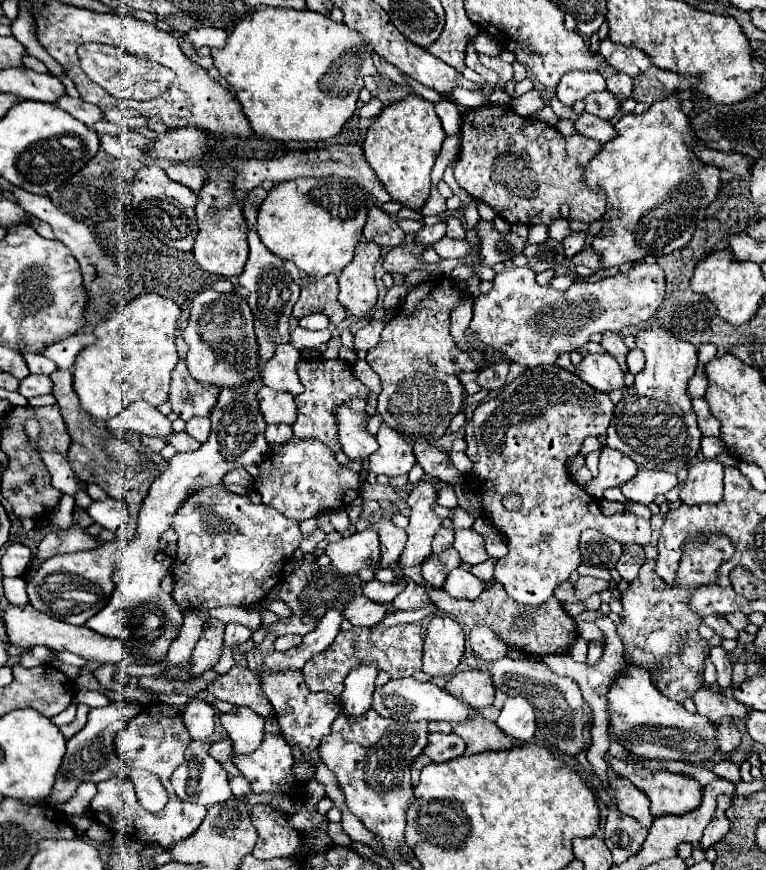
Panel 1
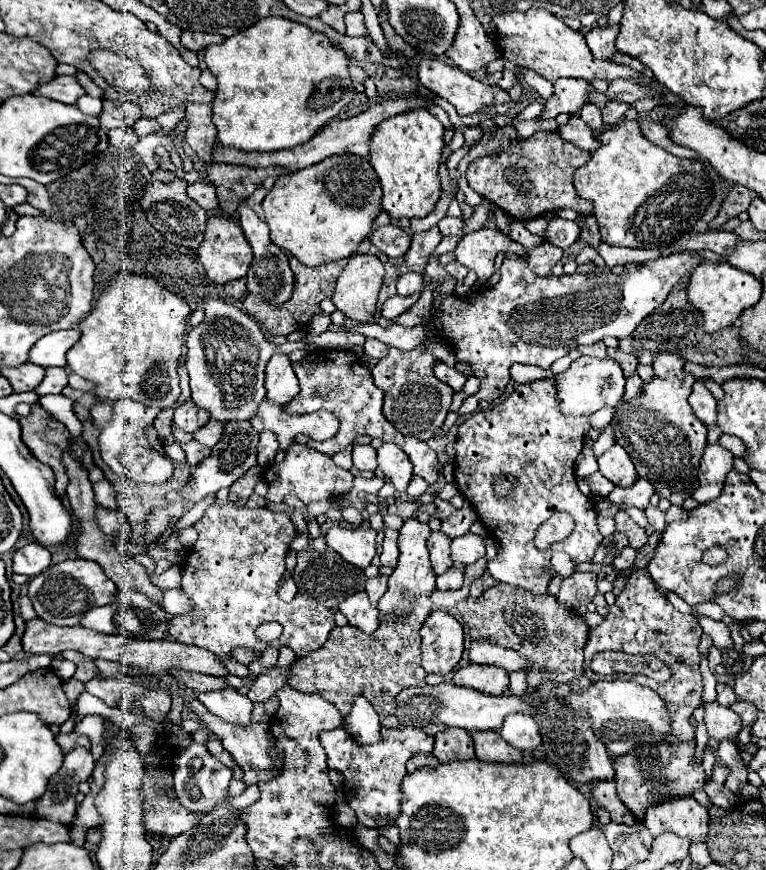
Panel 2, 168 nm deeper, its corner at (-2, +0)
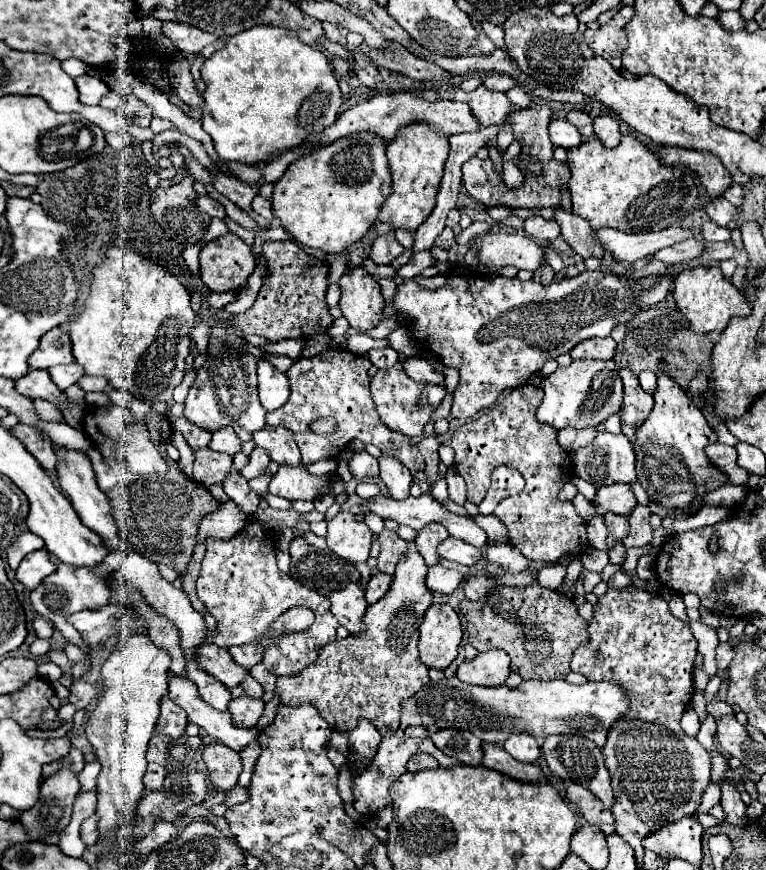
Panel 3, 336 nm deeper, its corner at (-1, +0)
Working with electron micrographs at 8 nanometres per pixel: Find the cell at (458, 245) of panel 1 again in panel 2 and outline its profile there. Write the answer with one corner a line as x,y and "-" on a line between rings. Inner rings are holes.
481,229
459,241
455,259
467,269
475,269
479,281
485,281
495,273
495,257
505,251
513,251
519,257
525,255
525,247
509,239
509,235
501,233
499,229

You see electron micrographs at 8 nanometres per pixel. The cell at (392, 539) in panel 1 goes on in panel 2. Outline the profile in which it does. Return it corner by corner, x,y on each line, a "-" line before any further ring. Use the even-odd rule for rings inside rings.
385,529
385,539
383,539
383,547
381,547
381,565
387,567
395,567
397,565
397,557
399,557
399,549
397,549
397,531
393,529

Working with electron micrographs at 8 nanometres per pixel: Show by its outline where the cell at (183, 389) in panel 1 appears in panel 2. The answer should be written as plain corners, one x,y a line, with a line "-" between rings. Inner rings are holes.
187,401
183,403
177,411
175,411
175,417
173,417
175,425
183,431
189,431
189,433
195,433
197,429
201,429
205,425
205,421
209,421
209,413
205,413
203,409
197,409
193,405
193,401

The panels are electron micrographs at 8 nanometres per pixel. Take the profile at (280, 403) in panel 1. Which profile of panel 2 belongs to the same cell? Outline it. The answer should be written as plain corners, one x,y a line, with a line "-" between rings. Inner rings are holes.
267,399
259,405
257,417
251,421
255,431
271,431
279,441
279,449
287,451
297,435
307,435
311,439
331,439
339,429
339,421
333,413
325,415
291,415
285,413
283,405
273,405

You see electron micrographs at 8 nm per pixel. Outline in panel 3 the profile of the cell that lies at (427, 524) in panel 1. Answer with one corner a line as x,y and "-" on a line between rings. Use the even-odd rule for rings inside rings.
410,541
404,559
396,565
388,593
370,605
364,615
368,629
328,643
318,659
296,677
278,677
274,693
280,695
282,703
312,703
328,725
338,731
348,731
356,727
358,717
366,717
382,735
394,735
400,727
400,703
430,683
428,667
418,661
416,647
424,611
432,605
432,591
426,589
424,581
426,569
416,543

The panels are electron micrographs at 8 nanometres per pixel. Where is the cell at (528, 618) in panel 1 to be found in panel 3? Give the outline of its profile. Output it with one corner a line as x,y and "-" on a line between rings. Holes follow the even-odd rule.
538,581
528,587
494,585
478,601
460,601
466,619
468,643
478,651
502,649
510,655
510,669
522,679
564,679
570,673
576,645
588,641
588,621
578,615
574,601
558,591
544,589

